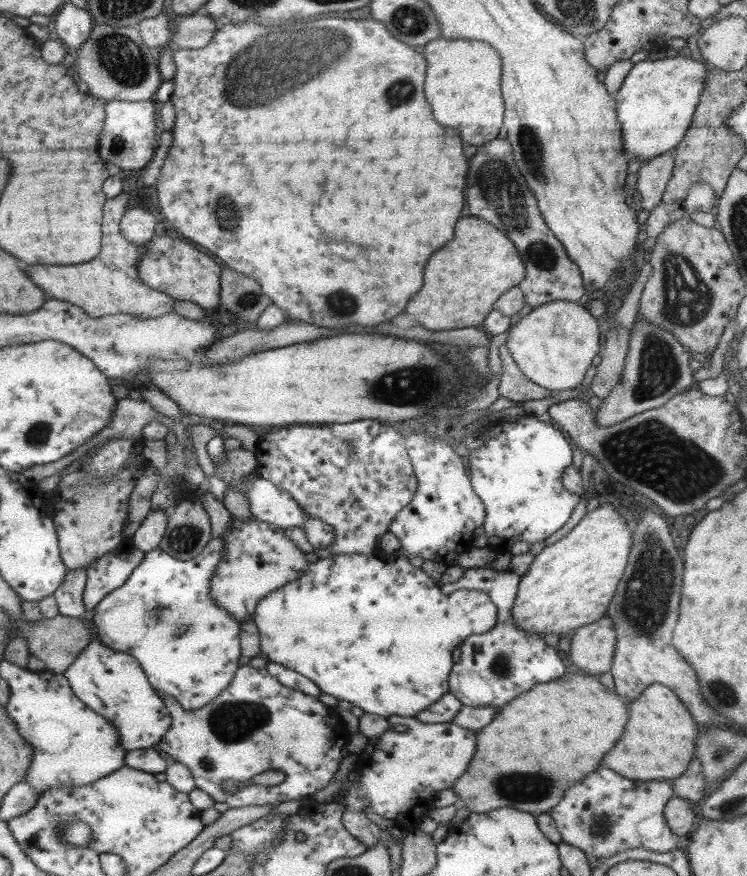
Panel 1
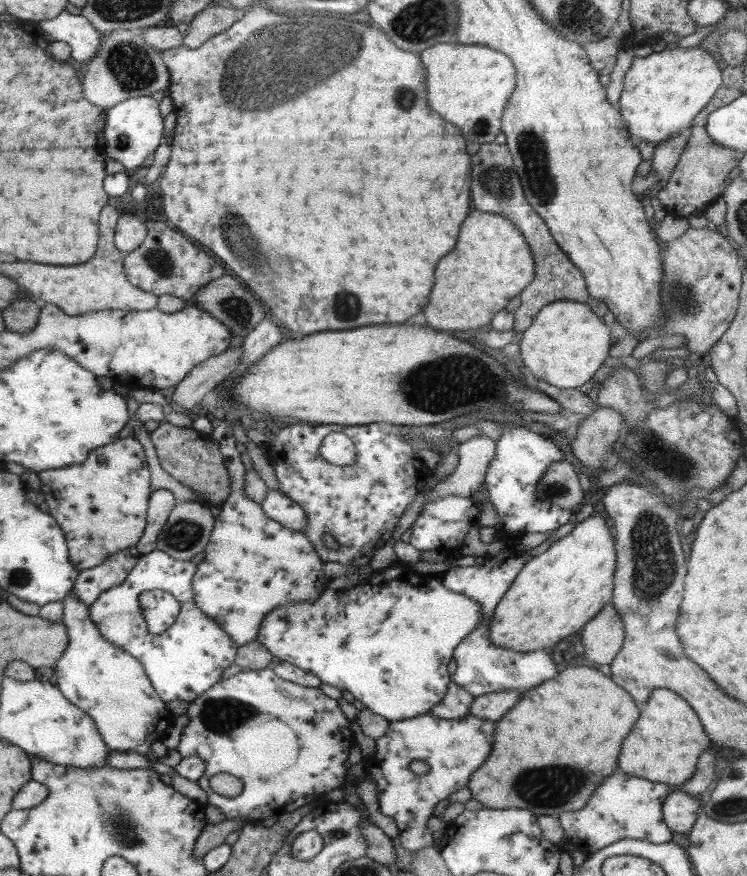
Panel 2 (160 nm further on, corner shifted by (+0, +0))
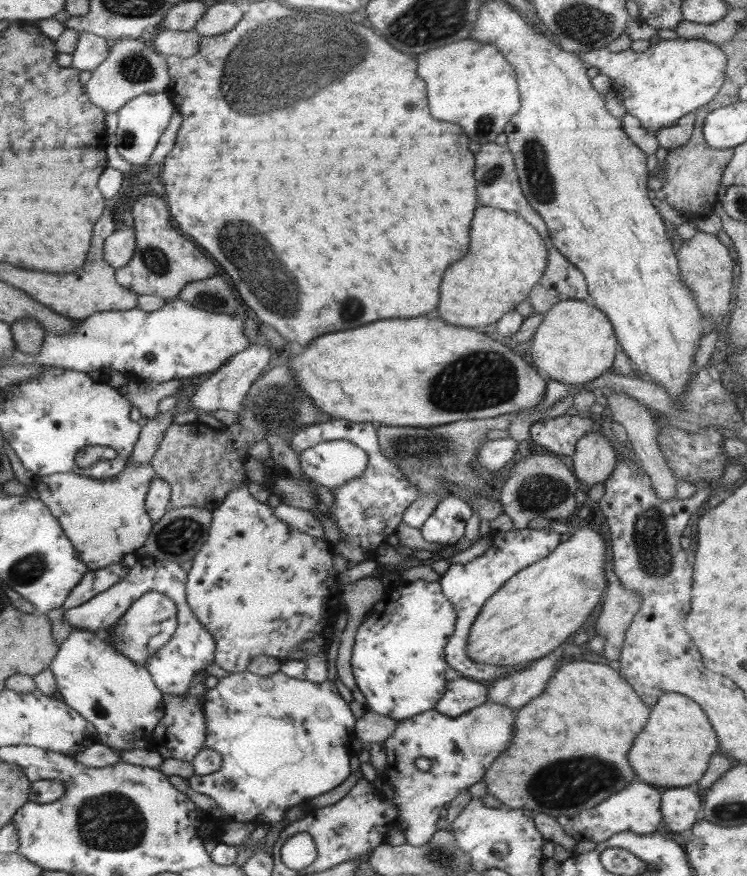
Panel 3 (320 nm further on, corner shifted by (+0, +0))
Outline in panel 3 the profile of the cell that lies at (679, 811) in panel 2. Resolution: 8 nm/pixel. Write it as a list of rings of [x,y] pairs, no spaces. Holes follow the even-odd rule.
[[[670,788],[662,792],[663,828],[684,832],[700,818],[702,800],[694,790],[688,788]]]

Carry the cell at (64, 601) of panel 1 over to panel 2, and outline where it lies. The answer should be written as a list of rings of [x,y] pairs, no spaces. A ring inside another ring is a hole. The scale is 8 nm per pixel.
[[[74,590],[62,602],[68,648],[56,662],[53,682],[66,700],[90,715],[106,746],[147,755],[150,746],[162,740],[174,715],[156,694],[140,662],[100,634],[89,617],[89,606],[77,600]]]

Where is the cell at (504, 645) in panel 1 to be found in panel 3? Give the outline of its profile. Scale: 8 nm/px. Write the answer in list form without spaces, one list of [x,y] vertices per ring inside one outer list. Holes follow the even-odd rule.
[[[510,530],[508,532],[496,531],[492,536],[490,548],[485,554],[477,556],[470,562],[464,564],[452,561],[444,575],[441,576],[439,584],[444,596],[453,604],[456,611],[456,624],[451,637],[448,637],[445,648],[446,662],[456,670],[461,672],[467,679],[481,683],[483,680],[496,680],[507,677],[512,666],[500,666],[499,664],[482,664],[468,657],[466,651],[467,638],[475,618],[485,602],[502,588],[506,582],[519,570],[526,568],[529,564],[550,555],[560,545],[561,535],[558,532],[547,532],[545,530]]]

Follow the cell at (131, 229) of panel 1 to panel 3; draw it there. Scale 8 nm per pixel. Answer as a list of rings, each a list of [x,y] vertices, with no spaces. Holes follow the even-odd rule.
[[[120,226],[106,238],[103,248],[104,260],[118,269],[126,266],[136,250],[133,227]]]

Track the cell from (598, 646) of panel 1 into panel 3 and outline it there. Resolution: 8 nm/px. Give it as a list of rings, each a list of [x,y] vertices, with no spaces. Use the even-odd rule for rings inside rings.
[[[610,565],[604,566],[604,571],[608,578],[608,588],[598,607],[598,620],[592,635],[606,638],[604,650],[600,652],[600,655],[609,662],[619,660],[627,628],[637,610],[640,610],[641,598],[636,593],[624,589]]]

